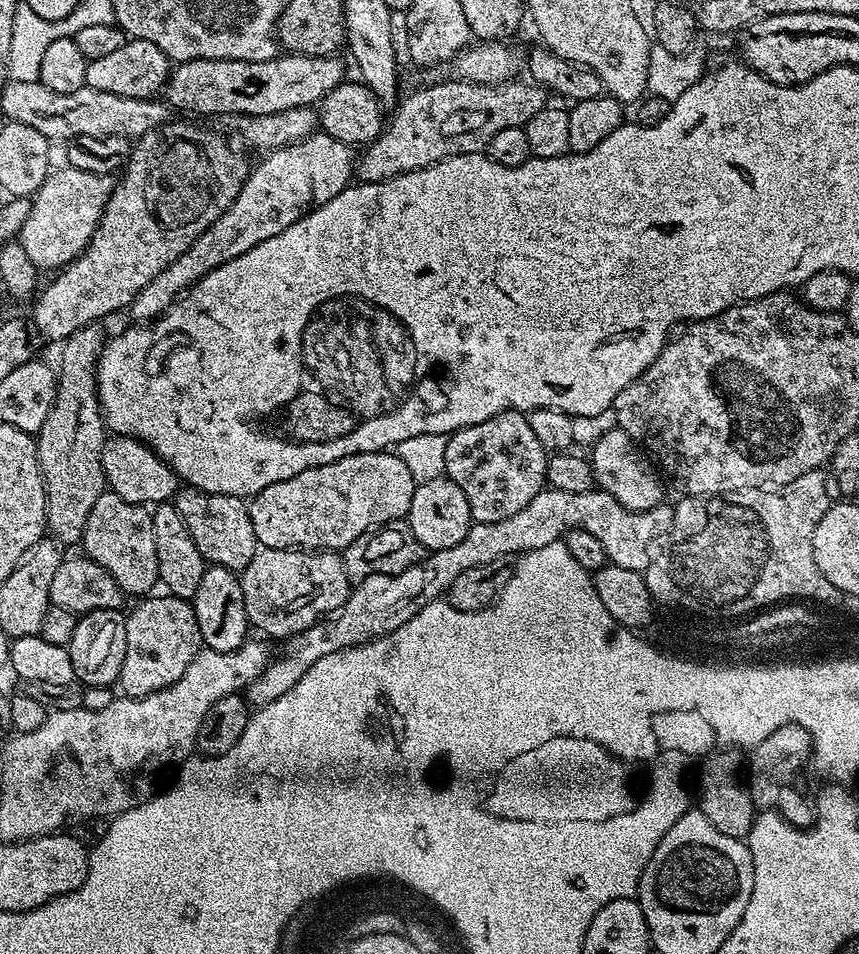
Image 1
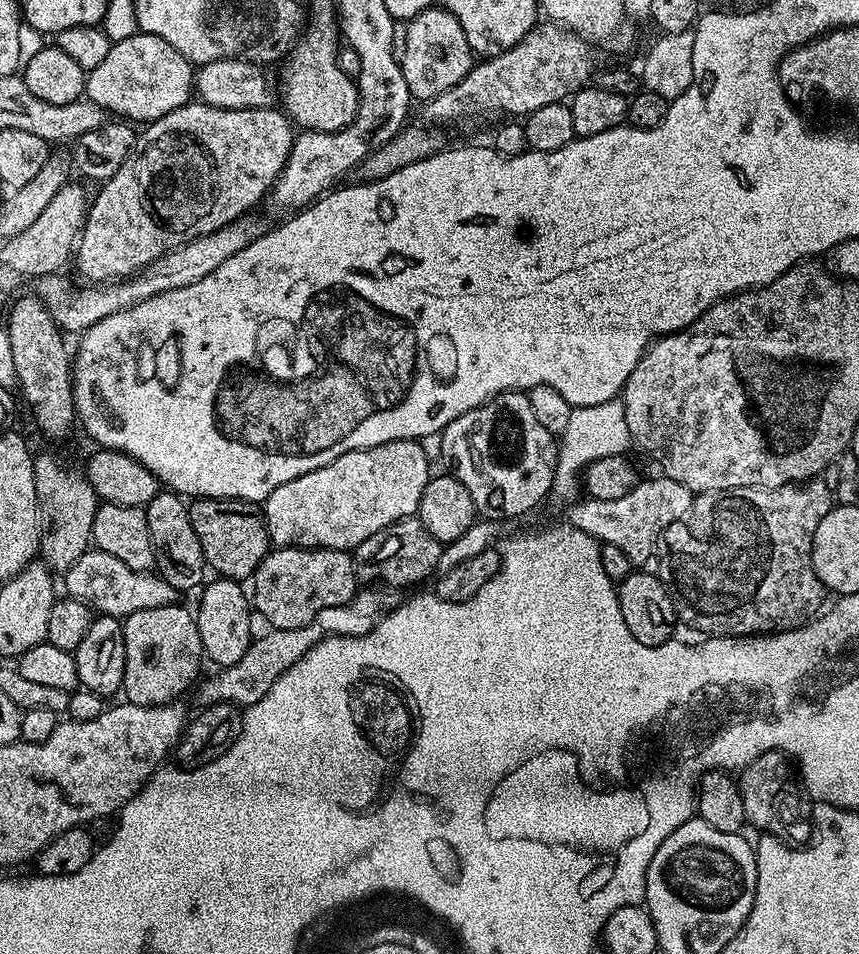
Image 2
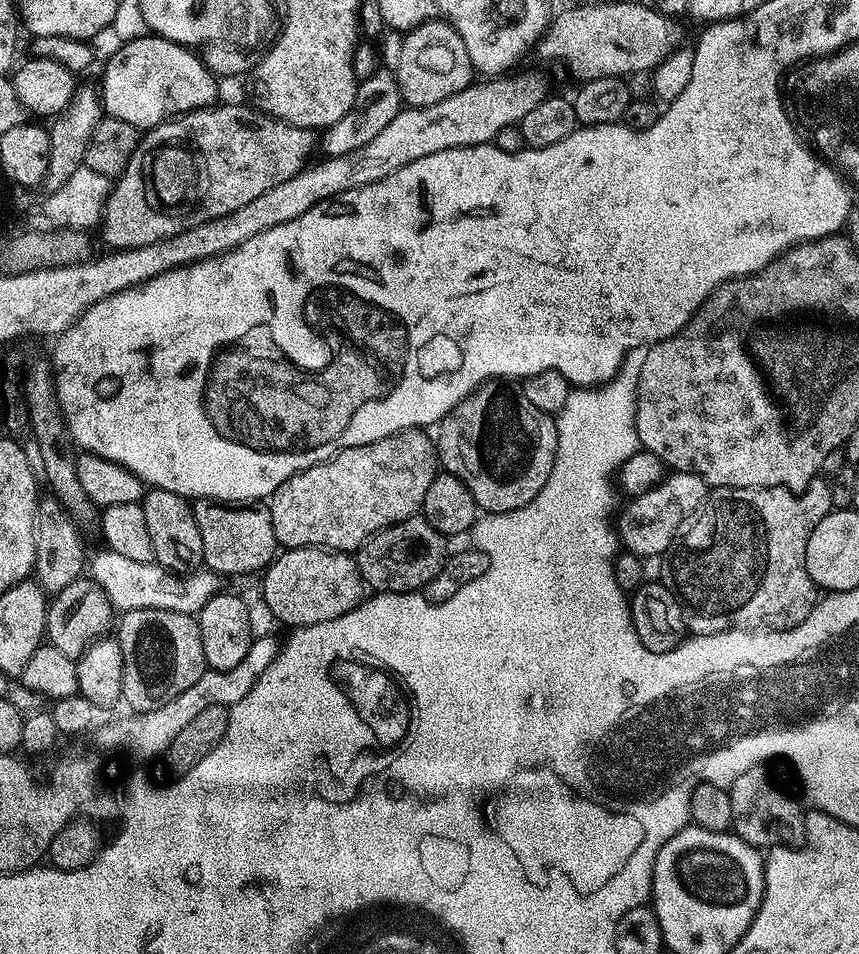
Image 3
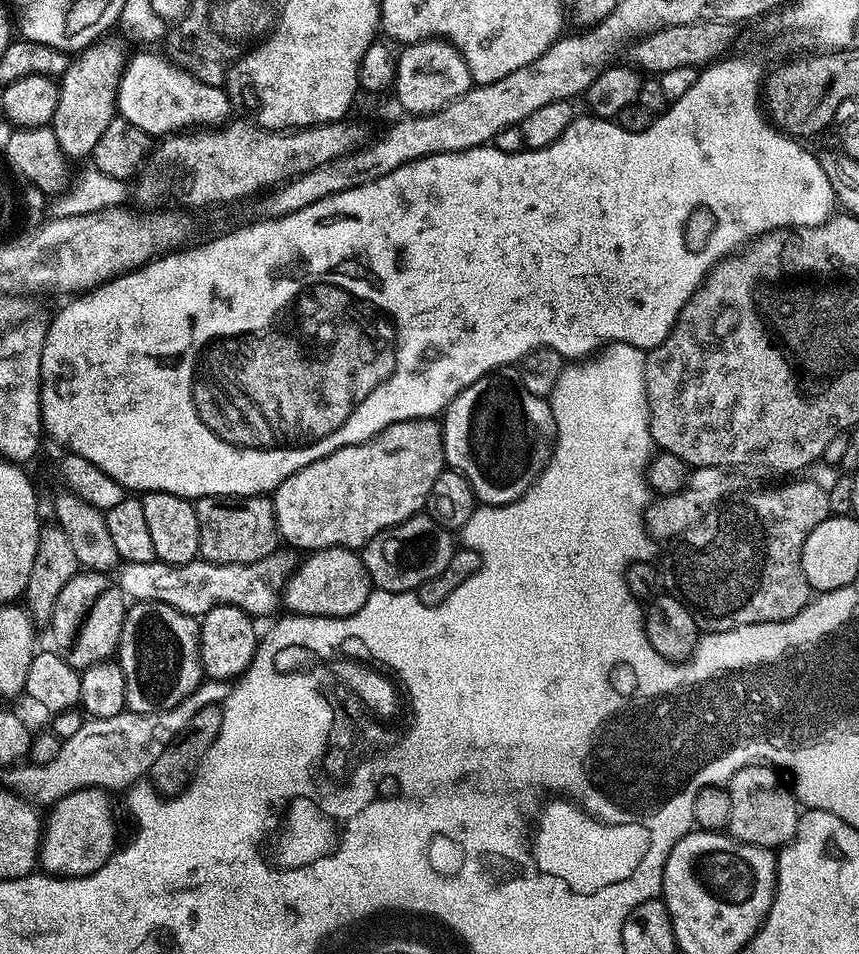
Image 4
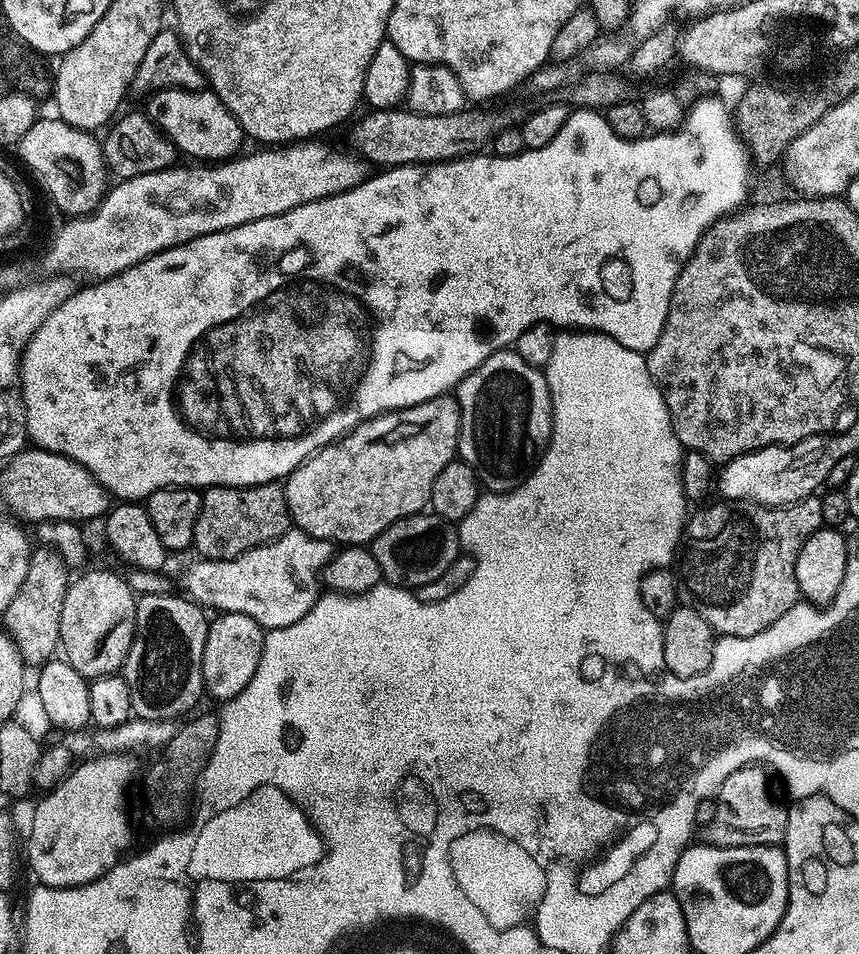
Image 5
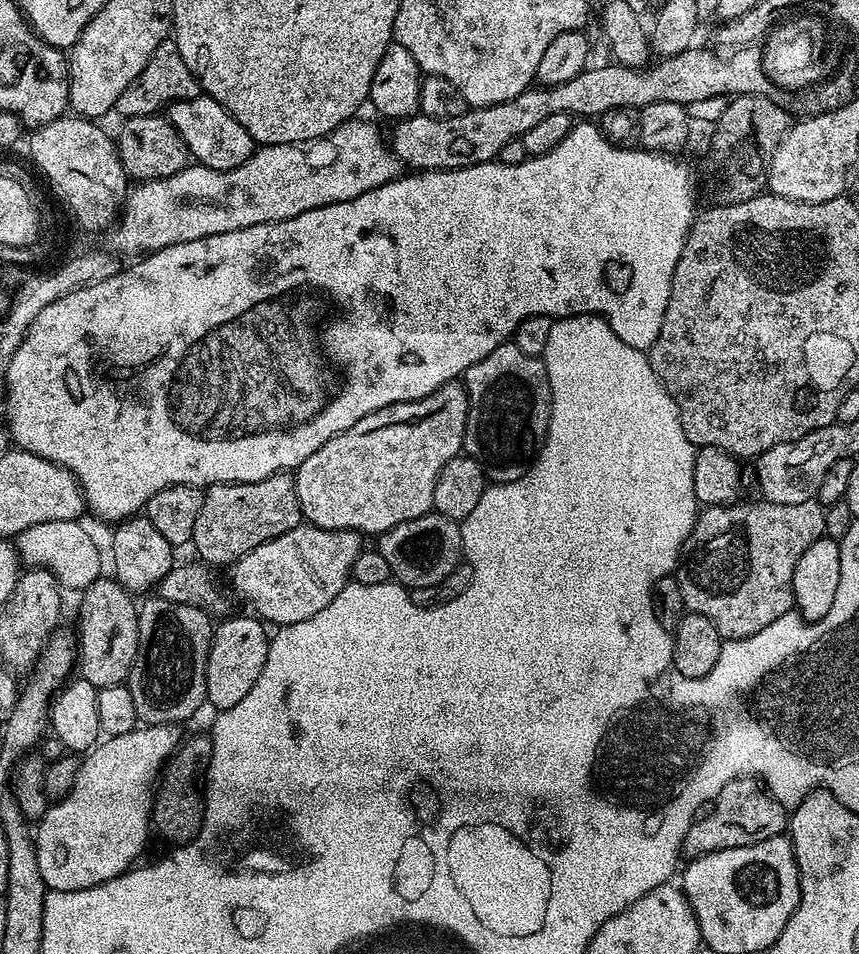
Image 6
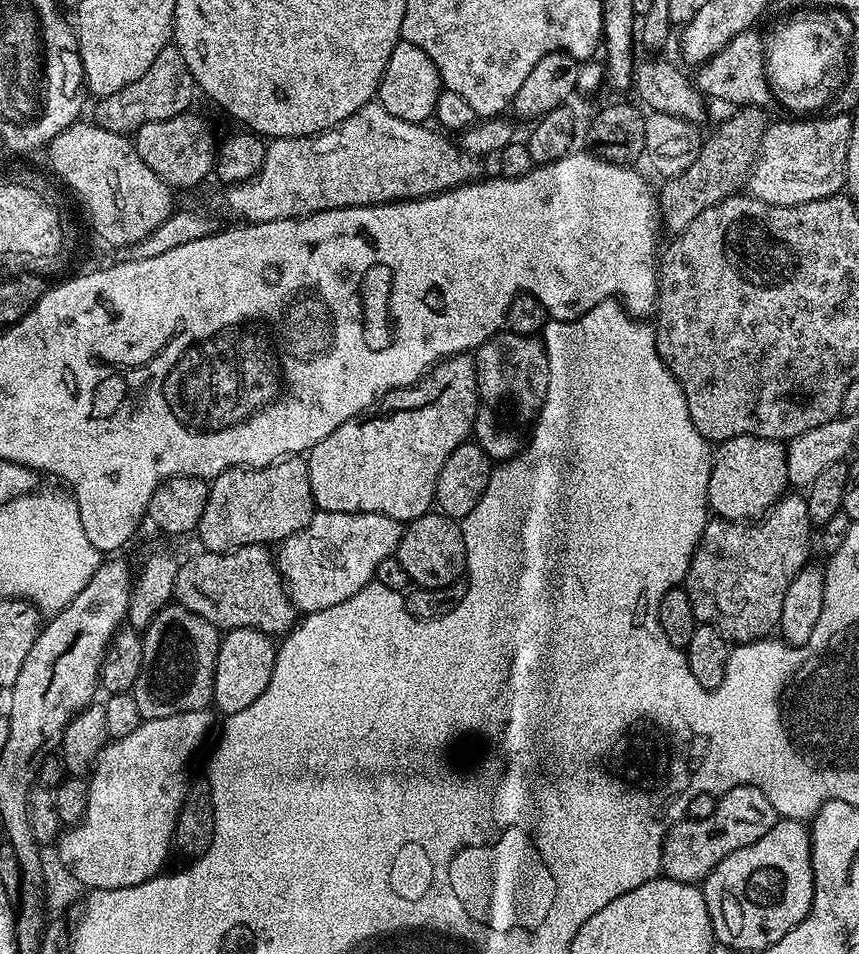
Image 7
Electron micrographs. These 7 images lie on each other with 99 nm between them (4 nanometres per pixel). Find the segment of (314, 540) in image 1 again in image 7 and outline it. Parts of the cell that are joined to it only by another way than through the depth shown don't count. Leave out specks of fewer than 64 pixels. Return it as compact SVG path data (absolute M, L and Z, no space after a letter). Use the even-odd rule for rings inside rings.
M461 354L458 356L447 356L445 360L439 360L433 368L425 374L416 384L412 384L408 388L395 388L393 392L386 392L381 395L380 399L372 405L371 408L366 412L361 412L359 416L355 416L352 420L342 422L342 426L338 426L338 430L334 430L334 434L330 434L326 438L322 438L322 442L318 442L312 449L307 453L306 459L308 461L308 473L310 474L310 490L314 494L314 502L316 503L317 509L322 512L373 512L374 514L382 514L383 516L389 516L395 520L401 522L411 522L417 520L419 516L424 516L433 507L436 499L436 483L438 482L438 474L440 473L440 467L442 462L446 462L446 458L451 454L459 444L465 443L472 436L472 427L476 421L476 411L480 409L480 395L478 394L478 378L476 377L476 361L471 355Z

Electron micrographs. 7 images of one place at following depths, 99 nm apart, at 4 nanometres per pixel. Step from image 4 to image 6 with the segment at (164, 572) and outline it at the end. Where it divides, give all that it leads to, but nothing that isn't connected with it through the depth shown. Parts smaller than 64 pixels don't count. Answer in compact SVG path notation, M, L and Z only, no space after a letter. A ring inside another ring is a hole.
M302 522L294 530L241 556L230 570L232 586L271 625L284 627L314 618L350 582L352 567L362 550L360 540L362 536L358 532L326 530Z

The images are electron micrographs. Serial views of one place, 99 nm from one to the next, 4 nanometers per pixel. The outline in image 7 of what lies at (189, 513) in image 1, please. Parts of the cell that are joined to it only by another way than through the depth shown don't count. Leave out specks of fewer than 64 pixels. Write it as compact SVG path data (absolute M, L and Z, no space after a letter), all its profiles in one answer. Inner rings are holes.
M300 454L286 456L264 468L228 468L222 474L211 477L206 510L202 510L202 518L198 522L195 535L200 536L199 547L209 552L232 552L236 548L251 544L272 546L305 528L315 511L317 507L314 494L310 490L307 459Z

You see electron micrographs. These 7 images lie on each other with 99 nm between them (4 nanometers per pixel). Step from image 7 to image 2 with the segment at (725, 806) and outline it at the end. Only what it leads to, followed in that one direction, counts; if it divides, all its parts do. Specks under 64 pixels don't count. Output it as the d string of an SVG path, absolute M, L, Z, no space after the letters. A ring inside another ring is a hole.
M783 751L762 754L739 773L738 783L744 818L749 825L753 824L761 828L761 833L775 836L792 846L804 846L813 839L814 824L810 819L810 808L804 805L805 789L798 783L798 772L793 761Z

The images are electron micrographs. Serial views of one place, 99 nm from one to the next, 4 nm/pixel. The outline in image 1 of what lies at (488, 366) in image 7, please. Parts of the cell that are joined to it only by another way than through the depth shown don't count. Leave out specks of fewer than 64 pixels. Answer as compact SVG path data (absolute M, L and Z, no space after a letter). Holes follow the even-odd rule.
M509 410L499 412L496 416L486 418L477 424L468 424L451 433L446 446L444 471L447 479L462 486L462 494L466 494L466 502L470 502L470 514L475 523L502 522L502 518L518 514L522 506L530 506L532 499L539 492L545 491L549 455L542 442L538 442L534 430L530 430L527 415L519 410Z

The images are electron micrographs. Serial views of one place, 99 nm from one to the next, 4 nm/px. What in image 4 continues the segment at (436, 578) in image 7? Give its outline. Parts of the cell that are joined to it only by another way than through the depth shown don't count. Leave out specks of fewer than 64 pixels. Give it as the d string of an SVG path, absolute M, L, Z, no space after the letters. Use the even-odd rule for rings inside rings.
M427 514L414 515L385 532L378 533L362 549L364 565L373 585L382 592L411 593L420 588L422 582L446 570L446 562L450 562L454 551L452 536L449 529L443 528Z

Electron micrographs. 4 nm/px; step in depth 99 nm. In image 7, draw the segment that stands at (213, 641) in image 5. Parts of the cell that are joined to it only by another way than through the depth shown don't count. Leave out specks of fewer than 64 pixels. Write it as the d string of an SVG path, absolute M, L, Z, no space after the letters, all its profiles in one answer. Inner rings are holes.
M230 629L221 635L212 691L212 704L217 713L233 716L258 699L258 694L262 694L270 682L270 674L274 674L276 649L273 637L257 629Z

